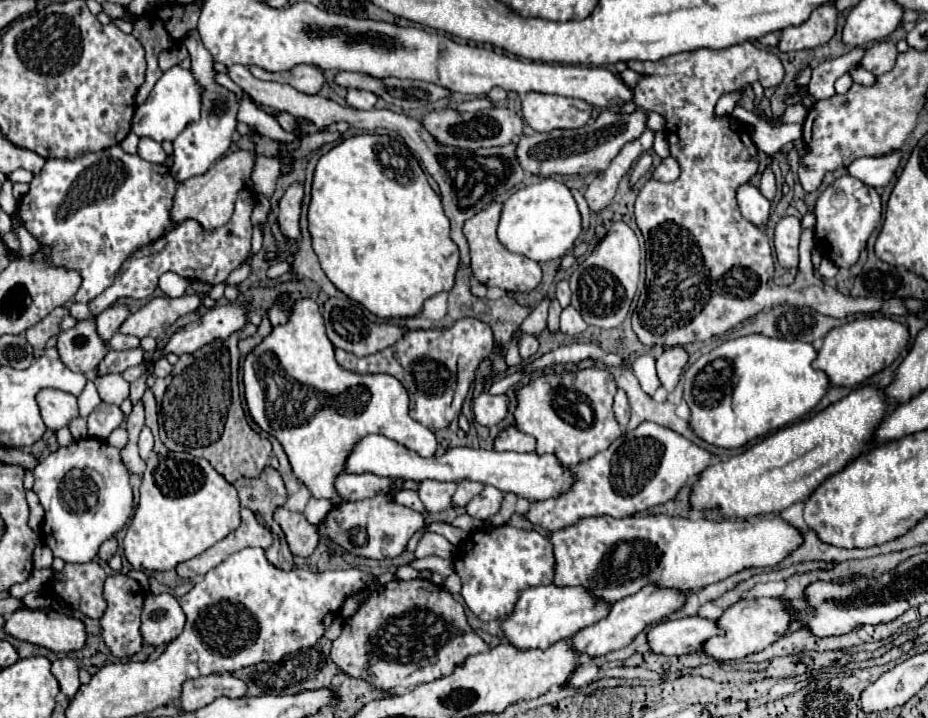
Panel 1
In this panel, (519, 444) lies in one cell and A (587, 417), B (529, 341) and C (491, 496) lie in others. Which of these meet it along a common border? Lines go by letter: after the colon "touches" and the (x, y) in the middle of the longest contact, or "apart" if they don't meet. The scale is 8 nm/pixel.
A: touches (528, 434)
B: apart
C: apart

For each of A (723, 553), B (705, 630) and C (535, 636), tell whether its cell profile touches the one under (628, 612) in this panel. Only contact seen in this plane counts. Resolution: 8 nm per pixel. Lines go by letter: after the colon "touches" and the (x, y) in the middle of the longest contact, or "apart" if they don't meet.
A: touches (649, 584)
B: touches (660, 621)
C: touches (591, 624)

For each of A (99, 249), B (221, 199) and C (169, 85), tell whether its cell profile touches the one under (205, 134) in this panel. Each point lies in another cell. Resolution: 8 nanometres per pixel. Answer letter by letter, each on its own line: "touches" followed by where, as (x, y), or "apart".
A: touches (172, 175)
B: touches (203, 172)
C: touches (199, 103)

